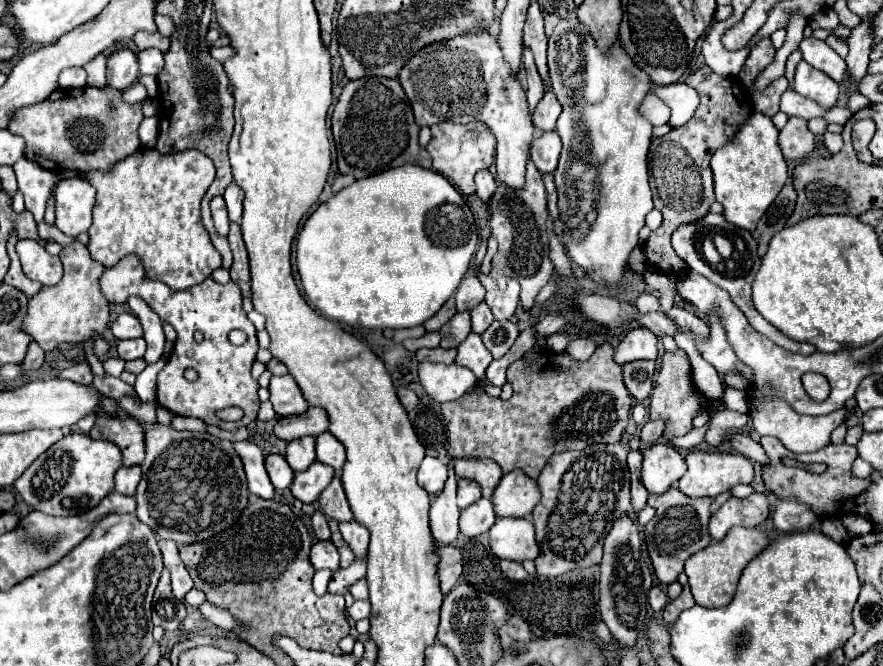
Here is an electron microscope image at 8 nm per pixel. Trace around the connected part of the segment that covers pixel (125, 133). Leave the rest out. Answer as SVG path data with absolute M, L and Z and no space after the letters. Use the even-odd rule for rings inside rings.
M83 86L83 88L75 88L75 90L59 88L47 100L17 110L11 124L9 124L9 132L23 136L25 158L29 158L31 162L37 162L41 168L47 168L53 172L61 172L61 170L81 170L81 172L101 170L101 172L107 172L117 160L139 150L141 142L137 136L137 128L143 120L141 108L143 108L143 102L129 104L123 100L123 92L113 90L109 86L105 86L105 88Z

